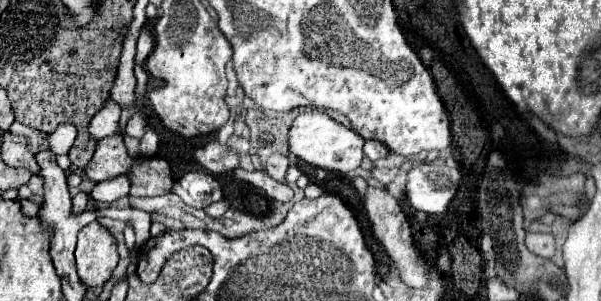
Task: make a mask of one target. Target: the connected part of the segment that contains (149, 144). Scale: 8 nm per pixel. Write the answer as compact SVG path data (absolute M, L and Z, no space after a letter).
M147 127L147 133L141 139L141 153L151 157L157 153L157 149L159 149L159 135L151 127Z

